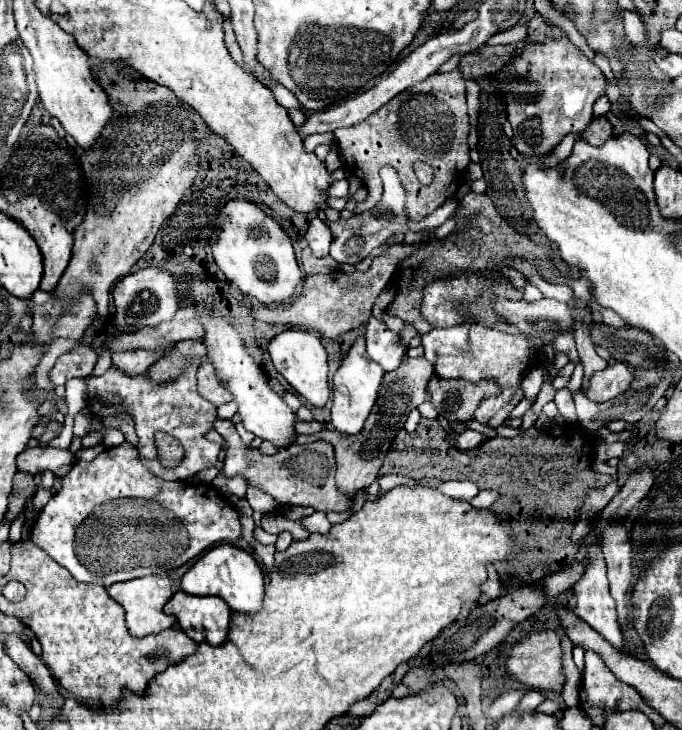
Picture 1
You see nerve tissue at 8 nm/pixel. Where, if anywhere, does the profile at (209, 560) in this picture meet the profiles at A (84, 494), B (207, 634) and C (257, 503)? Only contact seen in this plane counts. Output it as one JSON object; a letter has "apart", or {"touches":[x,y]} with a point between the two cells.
{"A":{"touches":[214,546]},"B":{"touches":[206,595]},"C":"apart"}

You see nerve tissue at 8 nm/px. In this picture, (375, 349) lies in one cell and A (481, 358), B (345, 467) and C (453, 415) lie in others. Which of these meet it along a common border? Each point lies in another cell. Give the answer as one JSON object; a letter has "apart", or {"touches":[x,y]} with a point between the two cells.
{"A":"apart","B":{"touches":[395,367]},"C":"apart"}

